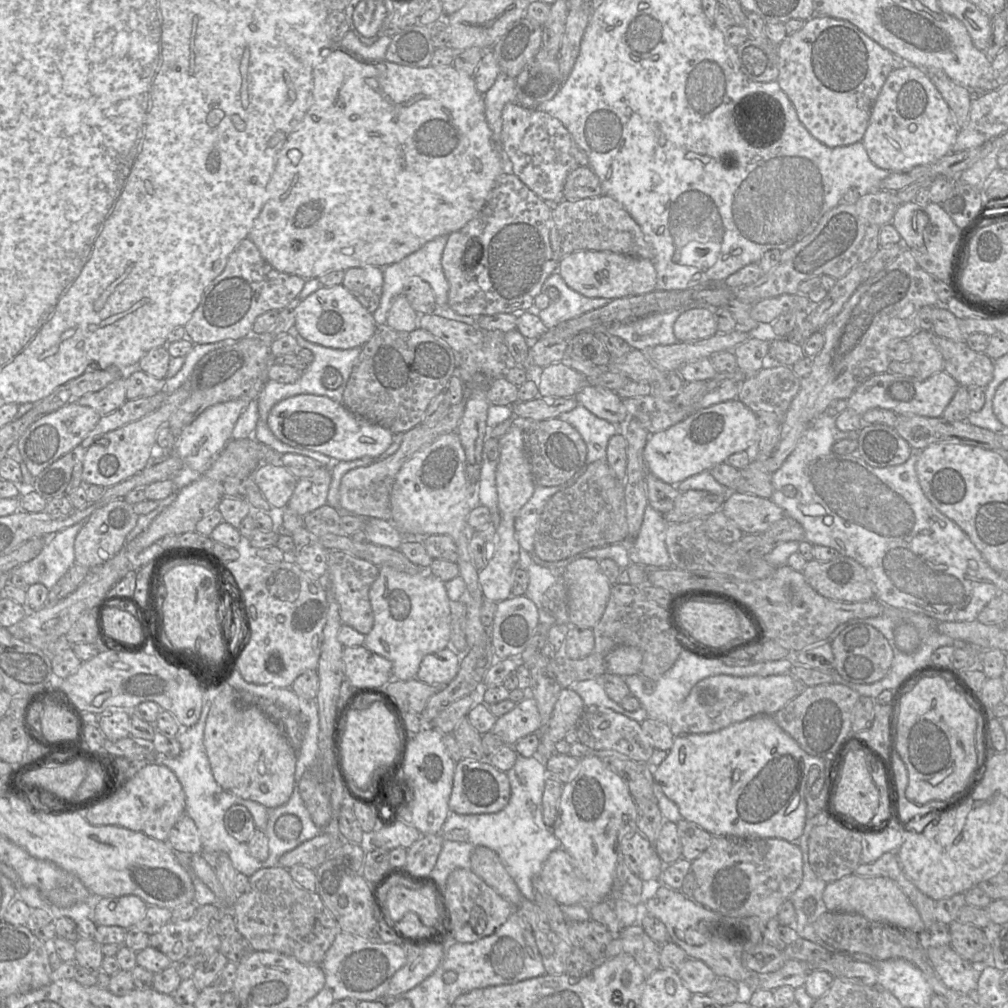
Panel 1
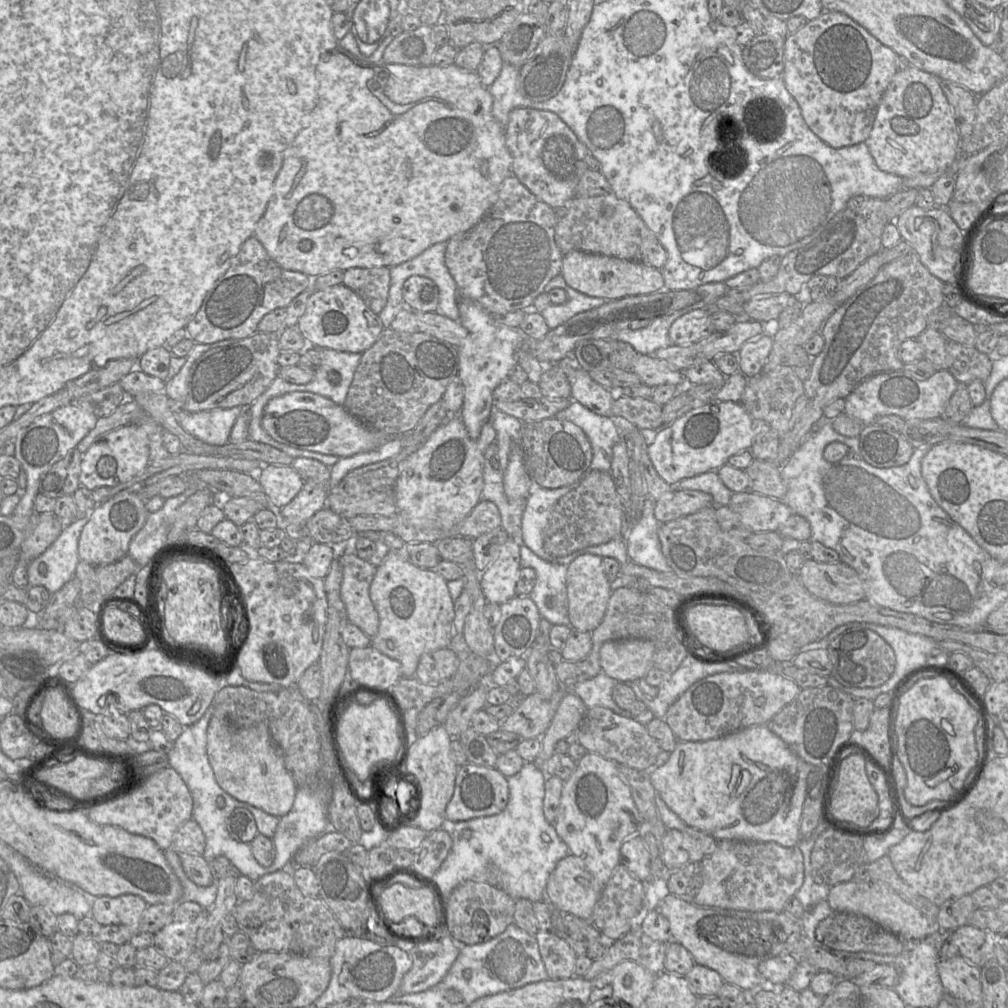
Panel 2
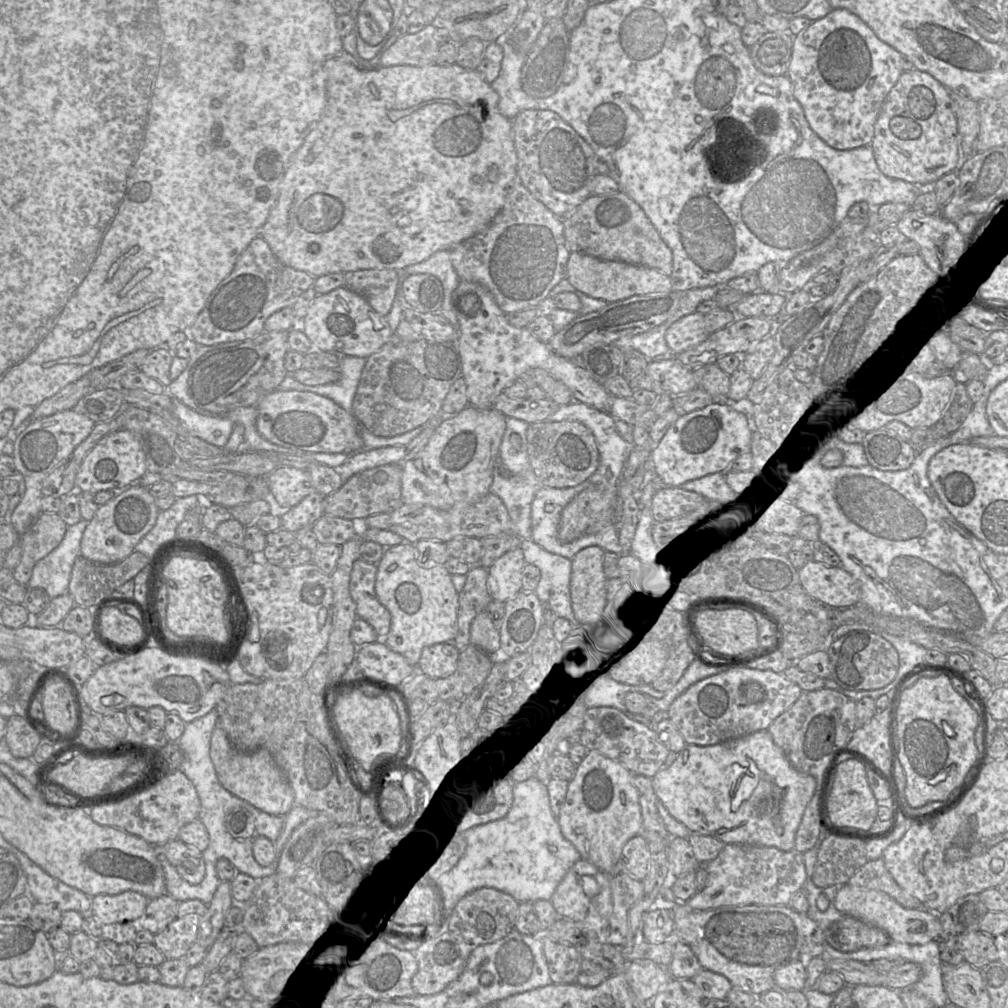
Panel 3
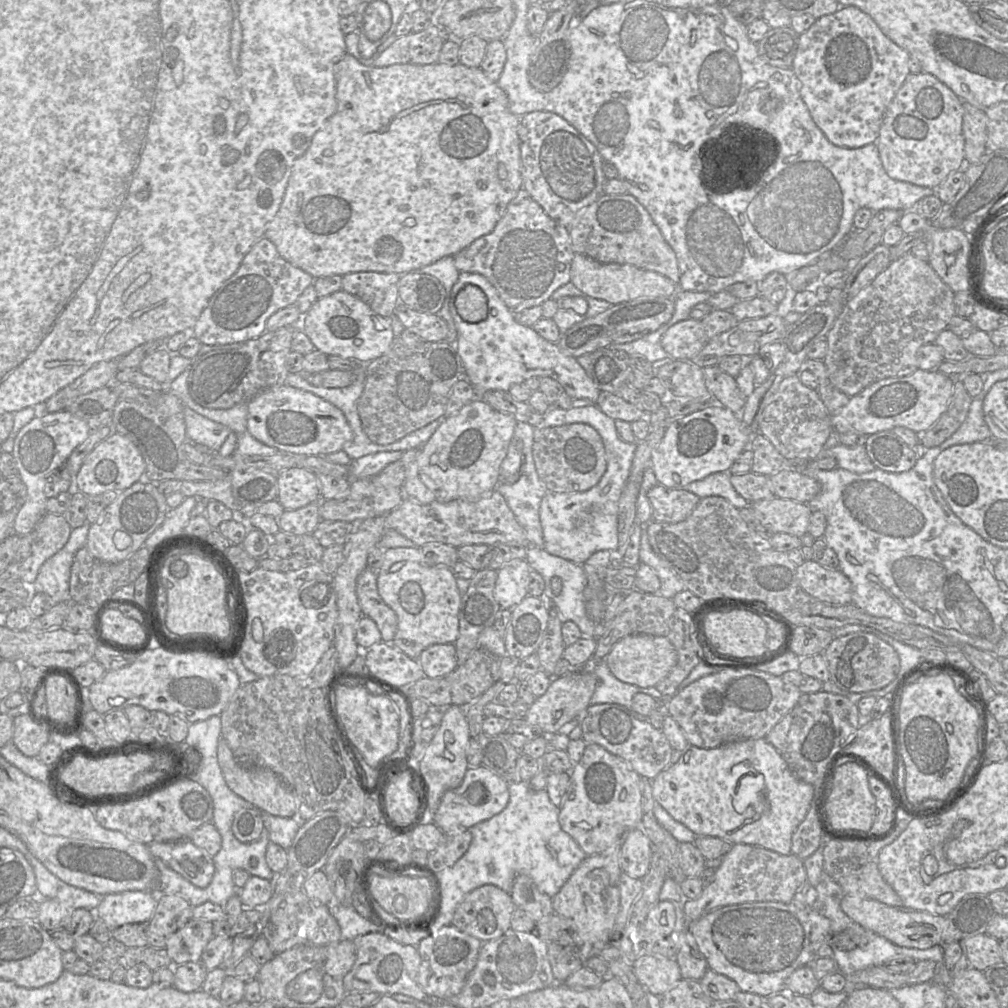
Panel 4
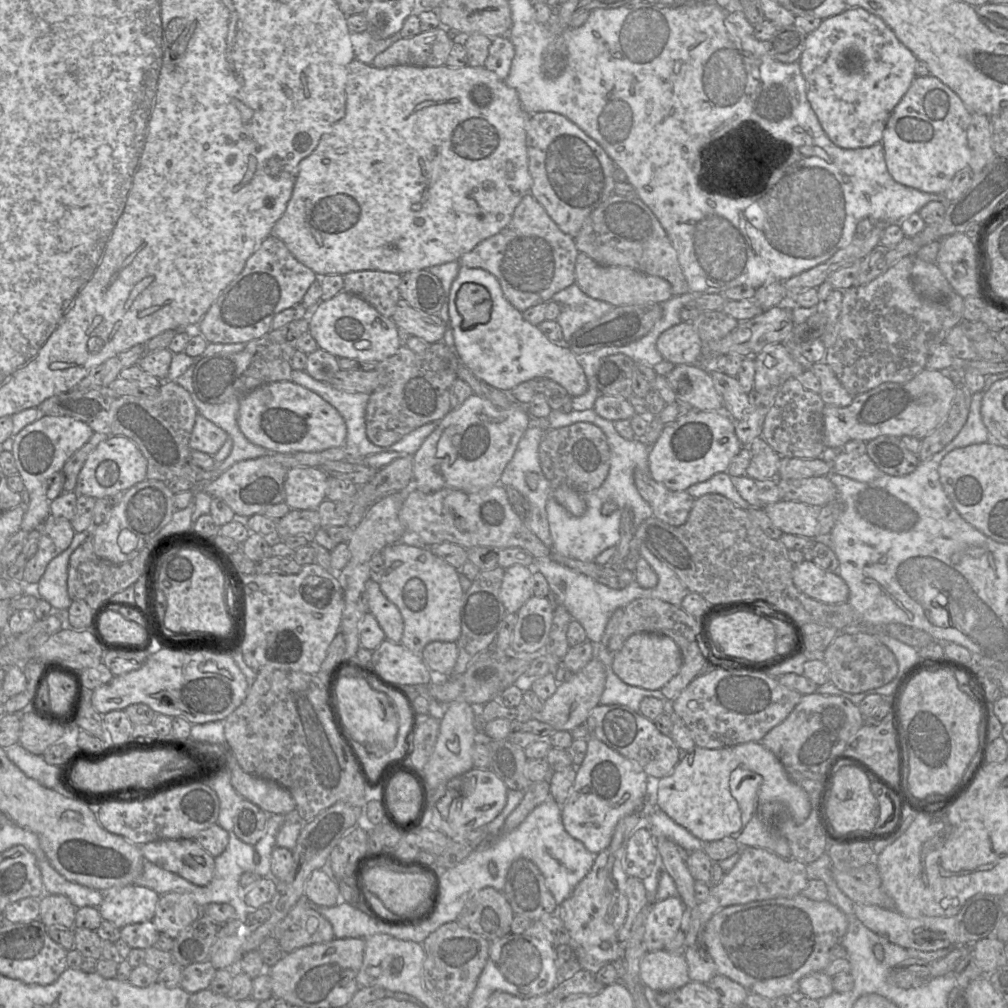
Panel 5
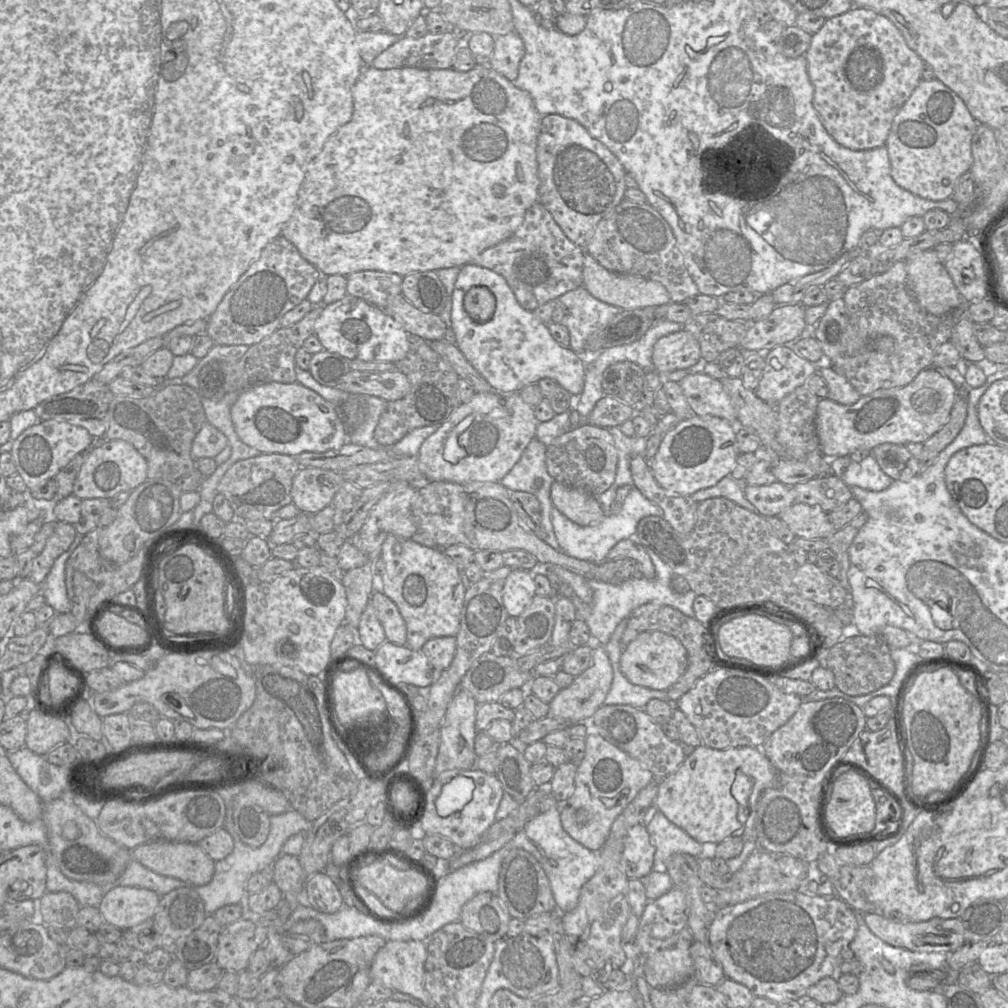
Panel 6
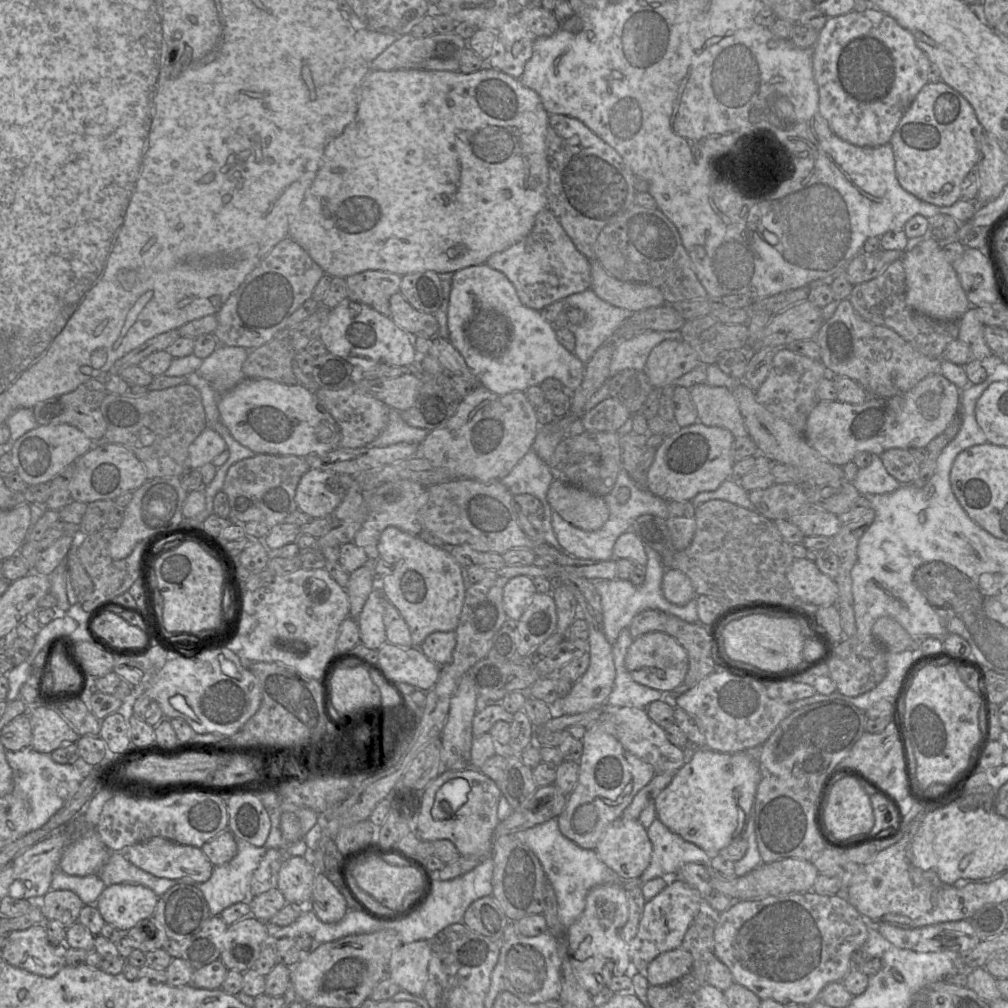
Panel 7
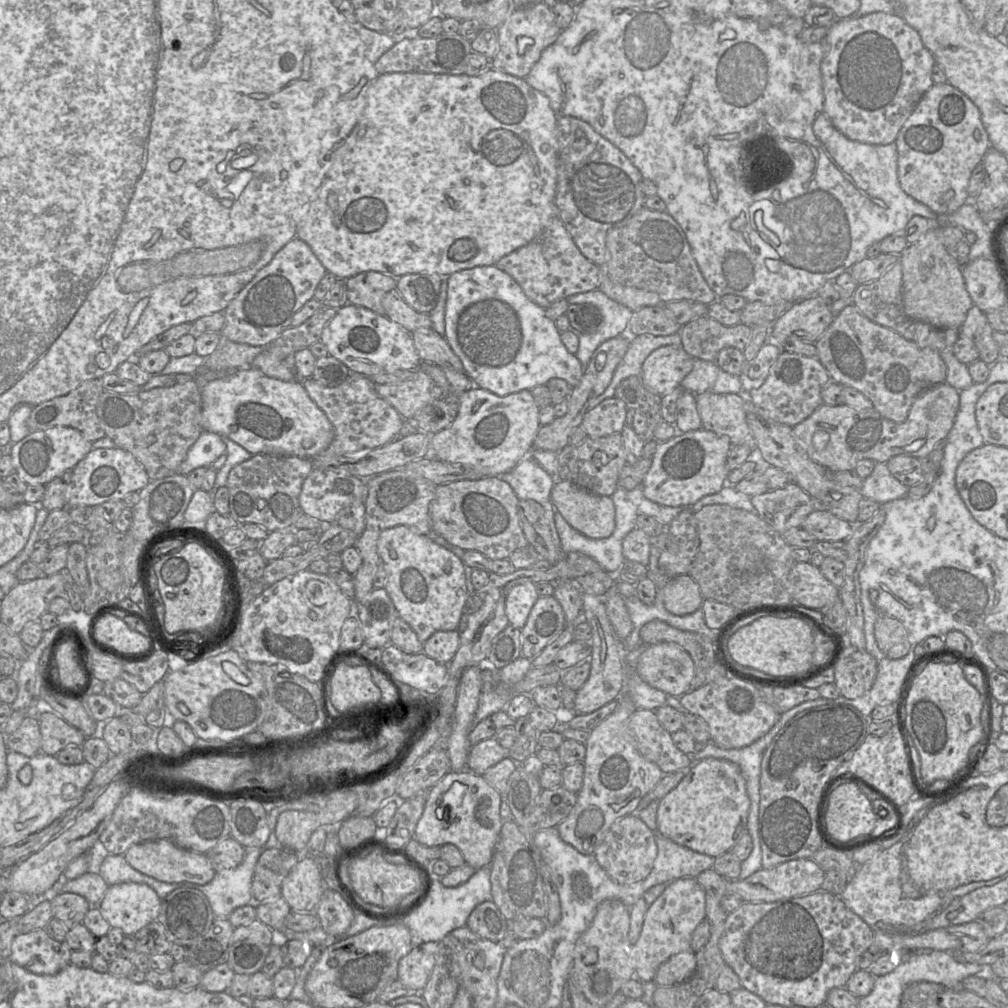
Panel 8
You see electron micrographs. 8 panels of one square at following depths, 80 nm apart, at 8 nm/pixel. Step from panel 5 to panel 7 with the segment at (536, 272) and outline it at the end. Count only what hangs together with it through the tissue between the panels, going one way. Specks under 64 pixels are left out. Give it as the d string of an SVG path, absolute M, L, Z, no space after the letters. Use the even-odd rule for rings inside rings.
M545 208L537 214L531 231L524 238L507 249L492 254L485 263L505 274L514 285L520 301L537 311L555 301L563 300L571 294L591 289L591 262L578 251L549 208Z

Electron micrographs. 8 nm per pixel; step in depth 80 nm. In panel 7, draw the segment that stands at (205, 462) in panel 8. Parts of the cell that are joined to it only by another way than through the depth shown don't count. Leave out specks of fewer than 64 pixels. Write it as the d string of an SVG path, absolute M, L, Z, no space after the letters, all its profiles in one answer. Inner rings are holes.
M207 427L189 447L189 469L199 469L227 450L225 440Z

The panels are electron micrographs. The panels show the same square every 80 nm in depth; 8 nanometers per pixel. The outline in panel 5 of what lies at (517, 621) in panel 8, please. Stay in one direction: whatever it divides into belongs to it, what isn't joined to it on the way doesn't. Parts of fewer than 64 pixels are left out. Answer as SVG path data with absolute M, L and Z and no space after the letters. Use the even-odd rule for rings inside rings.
M513 565L505 569L500 600L507 613L516 614L533 596L533 567Z

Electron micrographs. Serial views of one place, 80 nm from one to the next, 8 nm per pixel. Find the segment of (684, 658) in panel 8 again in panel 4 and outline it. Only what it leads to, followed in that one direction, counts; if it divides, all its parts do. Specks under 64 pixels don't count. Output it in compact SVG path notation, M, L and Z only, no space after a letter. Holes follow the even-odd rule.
M632 634L617 641L604 658L611 673L620 681L639 687L655 687L677 663L677 652L665 637Z

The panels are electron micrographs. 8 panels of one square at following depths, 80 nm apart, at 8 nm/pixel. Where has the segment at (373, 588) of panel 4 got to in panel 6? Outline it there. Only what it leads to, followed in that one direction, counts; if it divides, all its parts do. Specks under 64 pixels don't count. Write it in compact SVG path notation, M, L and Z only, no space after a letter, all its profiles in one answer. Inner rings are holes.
M378 591L372 593L370 601L385 631L386 640L399 646L406 645L406 624L395 603Z

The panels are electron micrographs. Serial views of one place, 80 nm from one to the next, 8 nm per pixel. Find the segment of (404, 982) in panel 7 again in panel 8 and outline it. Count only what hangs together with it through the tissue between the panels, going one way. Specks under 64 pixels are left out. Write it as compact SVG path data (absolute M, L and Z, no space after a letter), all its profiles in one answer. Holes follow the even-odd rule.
M426 942L413 947L398 964L399 980L408 991L422 991L437 958L438 942Z

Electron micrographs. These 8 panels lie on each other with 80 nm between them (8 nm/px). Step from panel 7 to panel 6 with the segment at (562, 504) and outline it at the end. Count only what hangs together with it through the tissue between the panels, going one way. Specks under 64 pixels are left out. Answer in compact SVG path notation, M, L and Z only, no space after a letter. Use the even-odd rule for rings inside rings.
M554 481L551 485L550 497L555 508L580 526L597 525L604 518L596 497L582 489Z

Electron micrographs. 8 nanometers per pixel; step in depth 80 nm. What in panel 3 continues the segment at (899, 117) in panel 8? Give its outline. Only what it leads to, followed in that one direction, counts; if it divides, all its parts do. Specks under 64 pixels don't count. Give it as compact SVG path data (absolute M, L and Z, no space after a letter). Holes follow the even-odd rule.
M838 8L825 17L812 21L805 30L794 36L786 75L812 131L830 147L848 150L871 145L875 123L887 95L904 72L904 61L901 53L881 41L857 15Z

